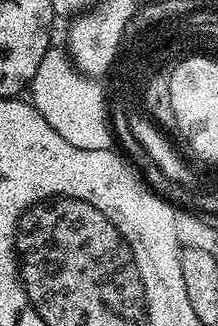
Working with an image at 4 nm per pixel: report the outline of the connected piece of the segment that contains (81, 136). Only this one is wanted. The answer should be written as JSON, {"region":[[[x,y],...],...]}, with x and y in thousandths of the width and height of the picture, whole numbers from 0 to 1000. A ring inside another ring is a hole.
{"region":[[[216,163],[206,181],[188,181],[179,227],[142,245],[133,264],[133,307],[174,334],[179,350],[216,368],[225,390],[298,426],[298,439],[335,439],[335,451],[372,451],[390,463],[463,463],[505,457],[518,445],[514,374],[500,368],[500,310],[459,294],[454,267],[427,273],[427,239],[362,221],[344,236],[344,255],[289,261],[289,221],[261,230],[261,199],[289,212],[289,193],[271,181],[243,181]]]}

